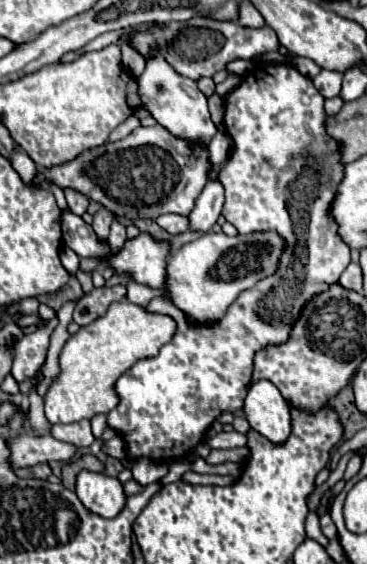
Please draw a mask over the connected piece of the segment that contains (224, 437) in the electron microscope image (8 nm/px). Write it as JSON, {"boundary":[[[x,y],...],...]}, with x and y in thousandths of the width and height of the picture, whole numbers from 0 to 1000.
{"boundary":[[[599,766],[578,777],[561,777],[561,787],[575,796],[629,796],[670,791],[670,770],[654,766]]]}

